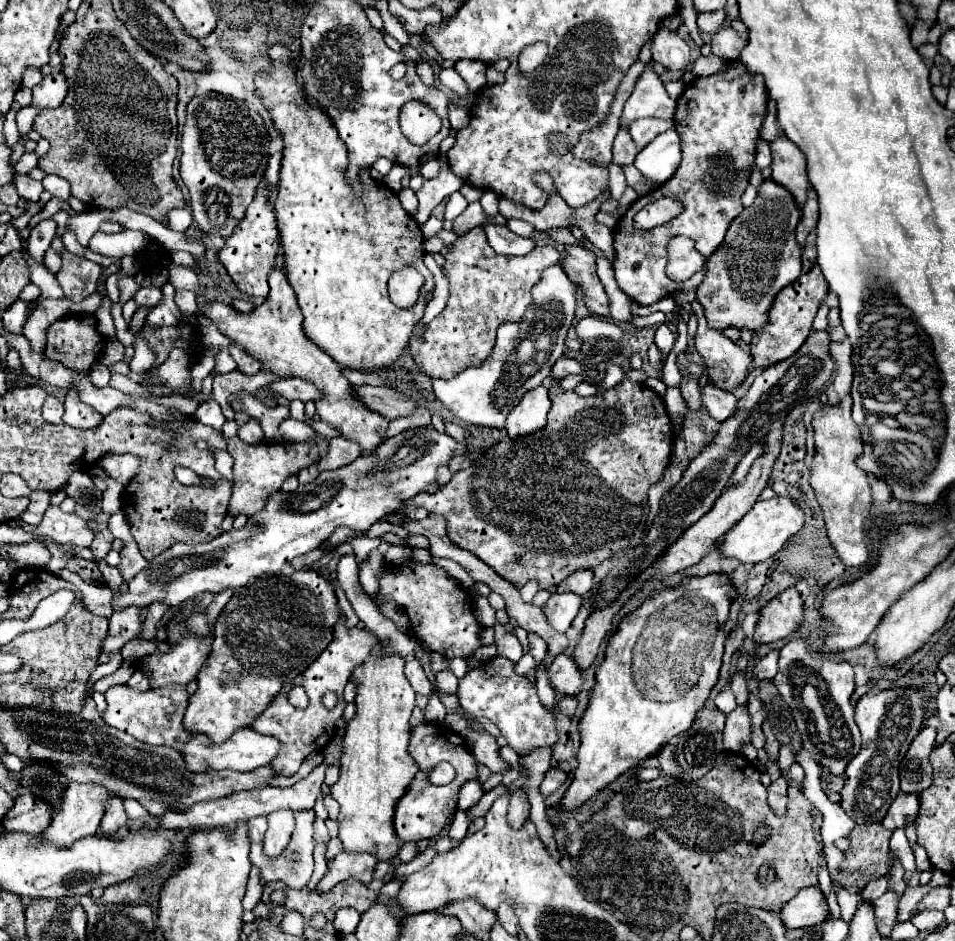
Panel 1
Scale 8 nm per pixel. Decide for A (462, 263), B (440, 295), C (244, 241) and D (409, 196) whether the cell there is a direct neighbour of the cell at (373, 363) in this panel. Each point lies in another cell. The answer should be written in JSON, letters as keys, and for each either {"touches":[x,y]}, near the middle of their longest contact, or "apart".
{"A":{"touches":[412,333]},"B":{"touches":[430,272]},"C":{"touches":[275,219]},"D":{"touches":[403,207]}}

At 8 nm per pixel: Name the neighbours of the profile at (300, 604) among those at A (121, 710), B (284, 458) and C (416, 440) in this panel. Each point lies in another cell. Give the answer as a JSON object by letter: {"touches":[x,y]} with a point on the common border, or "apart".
{"A":{"touches":[183,716]},"B":"apart","C":{"touches":[255,578]}}

